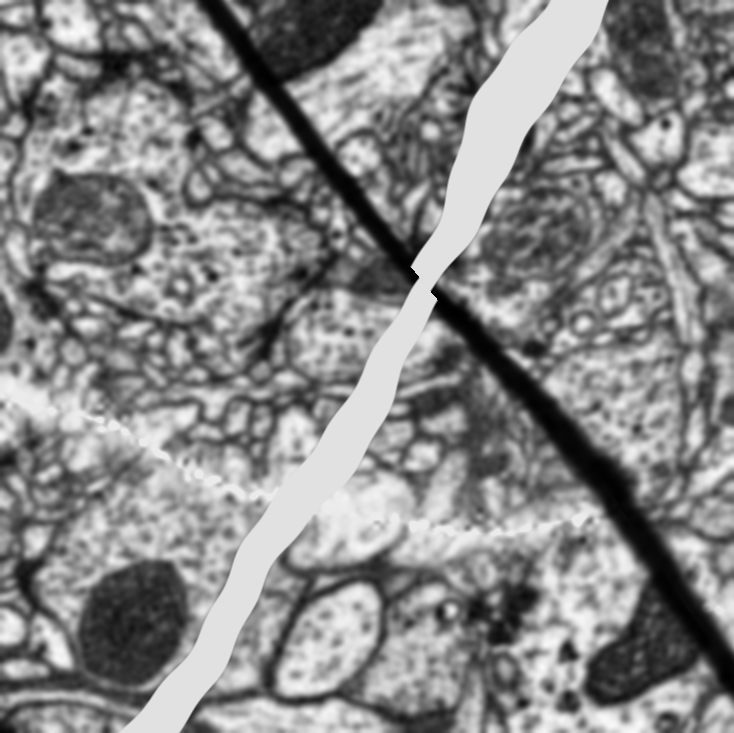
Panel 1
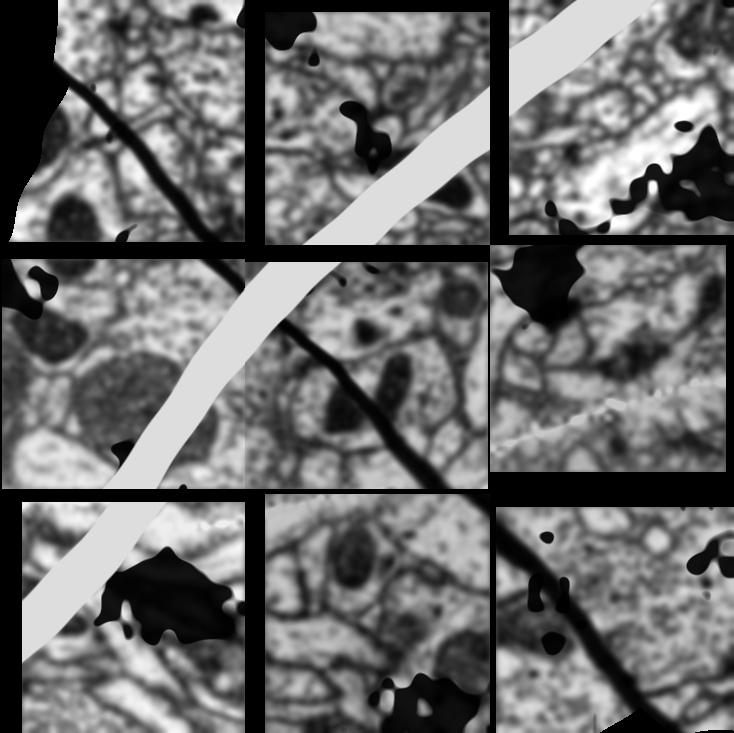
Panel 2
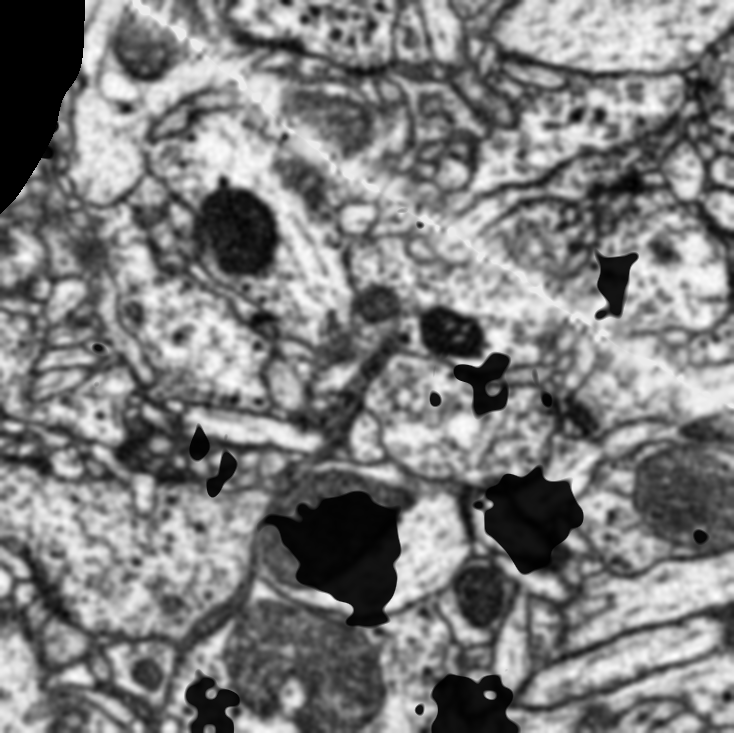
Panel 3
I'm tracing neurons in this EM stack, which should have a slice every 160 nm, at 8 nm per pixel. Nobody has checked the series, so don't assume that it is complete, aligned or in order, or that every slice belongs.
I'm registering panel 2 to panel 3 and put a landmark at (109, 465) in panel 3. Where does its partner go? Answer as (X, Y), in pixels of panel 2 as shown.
(681, 463)

